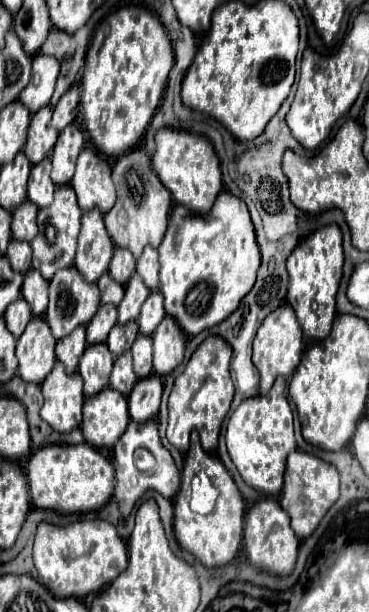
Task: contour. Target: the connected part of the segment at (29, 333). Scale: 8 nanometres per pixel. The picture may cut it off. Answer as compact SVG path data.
M33 317L17 339L19 377L29 383L41 383L55 363L55 339L43 317Z

